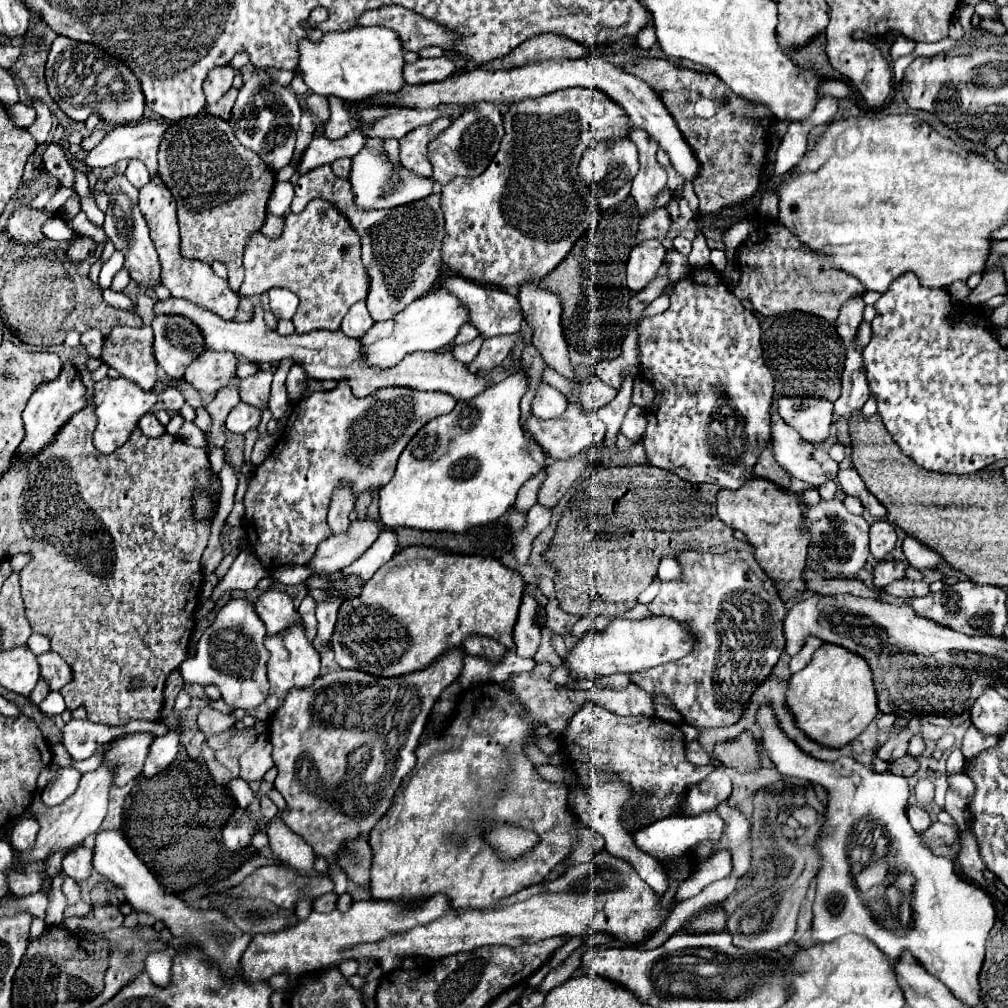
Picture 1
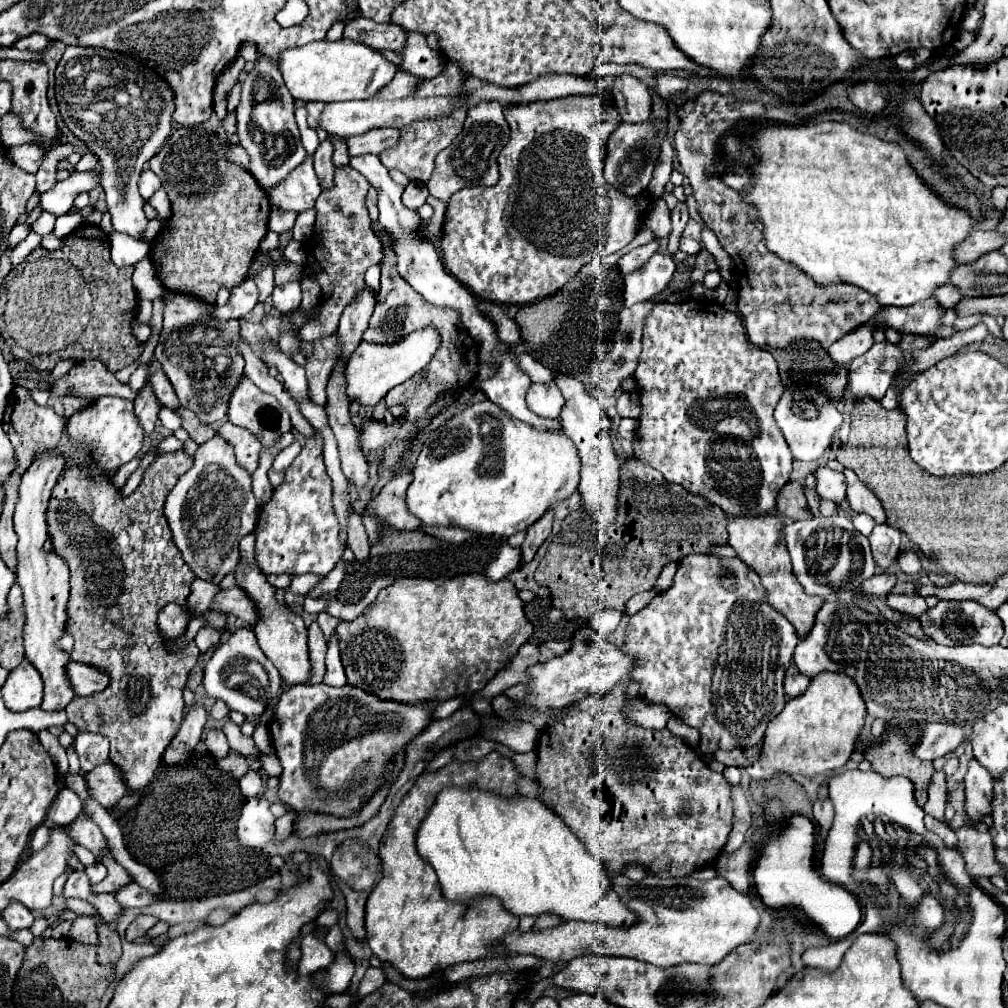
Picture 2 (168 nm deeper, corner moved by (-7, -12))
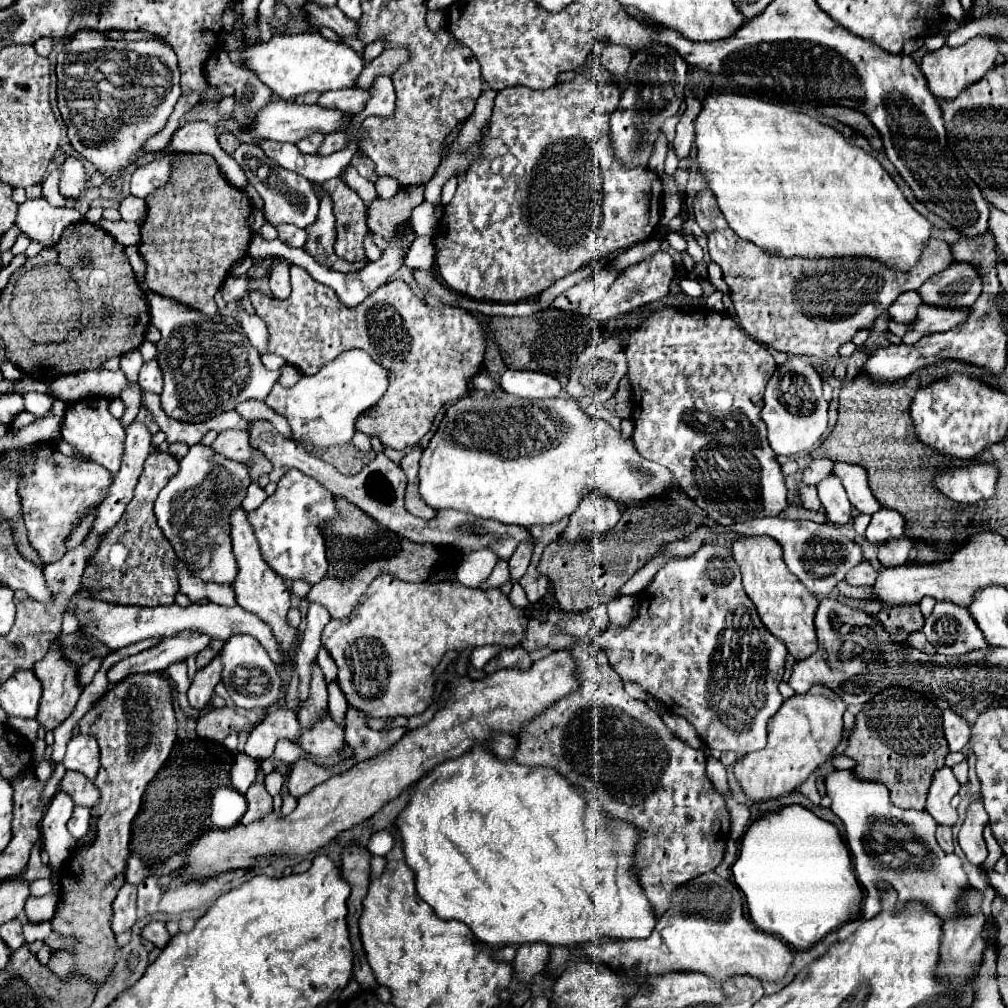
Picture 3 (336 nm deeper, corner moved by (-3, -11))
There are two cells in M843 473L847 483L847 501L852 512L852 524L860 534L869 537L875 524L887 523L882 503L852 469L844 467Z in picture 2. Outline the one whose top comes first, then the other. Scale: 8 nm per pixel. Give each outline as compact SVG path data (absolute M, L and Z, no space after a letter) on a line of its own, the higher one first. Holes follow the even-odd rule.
M844 467L843 473L847 483L847 501L852 514L869 514L874 519L875 524L887 523L882 503L876 498L869 486L860 481L852 469Z
M855 513L851 516L852 524L854 528L863 534L863 536L869 537L874 529L875 522L874 519L869 516L869 514Z

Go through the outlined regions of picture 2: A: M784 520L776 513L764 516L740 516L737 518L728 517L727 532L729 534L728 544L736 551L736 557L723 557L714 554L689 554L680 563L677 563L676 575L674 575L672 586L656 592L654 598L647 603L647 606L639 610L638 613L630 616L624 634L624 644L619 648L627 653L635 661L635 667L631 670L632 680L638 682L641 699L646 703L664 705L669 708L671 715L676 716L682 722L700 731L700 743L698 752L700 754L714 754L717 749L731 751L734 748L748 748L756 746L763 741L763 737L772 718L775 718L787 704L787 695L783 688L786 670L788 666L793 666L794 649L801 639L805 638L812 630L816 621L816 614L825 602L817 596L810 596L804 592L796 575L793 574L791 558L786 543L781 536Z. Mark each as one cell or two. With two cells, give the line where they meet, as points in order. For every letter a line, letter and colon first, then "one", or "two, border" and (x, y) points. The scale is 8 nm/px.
A: two, border (736, 557), (743, 561), (757, 575), (764, 591), (764, 600), (787, 619), (801, 638)

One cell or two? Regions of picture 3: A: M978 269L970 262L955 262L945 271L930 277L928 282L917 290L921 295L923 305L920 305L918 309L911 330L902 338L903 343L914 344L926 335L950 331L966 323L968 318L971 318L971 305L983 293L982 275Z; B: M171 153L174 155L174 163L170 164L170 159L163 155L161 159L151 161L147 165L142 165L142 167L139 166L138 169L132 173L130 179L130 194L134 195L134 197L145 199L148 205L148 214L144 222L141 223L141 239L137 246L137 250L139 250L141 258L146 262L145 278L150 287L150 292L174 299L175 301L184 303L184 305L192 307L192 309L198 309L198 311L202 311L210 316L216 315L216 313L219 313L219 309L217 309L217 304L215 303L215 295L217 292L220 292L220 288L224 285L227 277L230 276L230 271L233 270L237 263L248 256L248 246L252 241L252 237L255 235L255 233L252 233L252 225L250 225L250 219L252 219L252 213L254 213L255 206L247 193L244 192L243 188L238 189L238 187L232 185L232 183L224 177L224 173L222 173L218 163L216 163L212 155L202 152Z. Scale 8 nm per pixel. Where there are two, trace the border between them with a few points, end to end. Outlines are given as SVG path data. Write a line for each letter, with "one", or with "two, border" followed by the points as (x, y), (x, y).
A: two, border (923, 304), (929, 303), (941, 306), (963, 306), (970, 308)
B: two, border (171, 164), (167, 180), (162, 186), (159, 186), (144, 198)

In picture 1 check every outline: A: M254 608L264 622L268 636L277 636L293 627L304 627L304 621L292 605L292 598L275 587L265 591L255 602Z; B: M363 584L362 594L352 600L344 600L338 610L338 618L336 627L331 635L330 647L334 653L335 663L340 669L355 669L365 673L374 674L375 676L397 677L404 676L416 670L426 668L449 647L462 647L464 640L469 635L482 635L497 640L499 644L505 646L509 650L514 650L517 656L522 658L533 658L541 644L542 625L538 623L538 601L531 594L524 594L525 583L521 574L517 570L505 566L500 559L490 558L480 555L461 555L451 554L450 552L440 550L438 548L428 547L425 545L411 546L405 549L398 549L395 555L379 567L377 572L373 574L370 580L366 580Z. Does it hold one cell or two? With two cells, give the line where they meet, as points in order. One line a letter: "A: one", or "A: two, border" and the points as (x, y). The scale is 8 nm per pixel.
A: one
B: two, border (524, 594), (521, 597), (511, 633), (514, 649)

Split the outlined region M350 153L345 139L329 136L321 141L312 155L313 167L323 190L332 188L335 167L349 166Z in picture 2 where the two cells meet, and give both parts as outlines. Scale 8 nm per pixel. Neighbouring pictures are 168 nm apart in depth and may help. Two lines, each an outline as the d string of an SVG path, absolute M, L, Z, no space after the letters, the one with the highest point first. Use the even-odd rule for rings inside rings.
M329 136L332 145L334 147L333 152L333 164L335 167L349 166L350 153L348 152L345 139L339 138L339 136Z
M327 139L320 142L312 155L314 171L323 190L327 190L333 186L335 175L335 166L332 160L333 152L334 147L332 142Z

